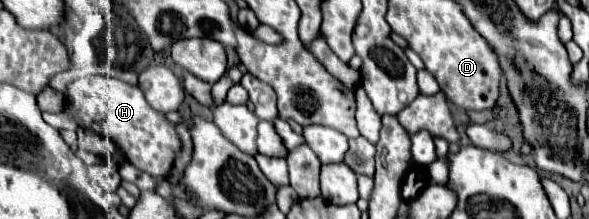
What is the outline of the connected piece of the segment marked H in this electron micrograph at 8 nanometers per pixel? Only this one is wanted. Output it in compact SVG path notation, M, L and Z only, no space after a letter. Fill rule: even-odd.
M87 76L69 84L65 98L73 106L79 124L95 132L103 132L105 136L115 140L115 144L121 148L121 152L133 166L151 174L153 178L165 178L169 174L175 150L179 150L181 142L175 134L175 126L167 122L163 114L147 106L147 100L143 98L143 92L137 86L107 76ZM97 96L101 104L99 114L97 114Z

